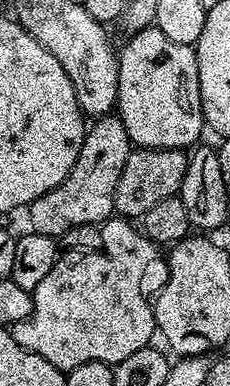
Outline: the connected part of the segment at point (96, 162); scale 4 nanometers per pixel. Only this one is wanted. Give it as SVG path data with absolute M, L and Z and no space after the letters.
M117 116L96 118L83 135L81 152L65 180L57 184L45 196L33 200L26 207L25 215L31 221L30 229L41 236L62 239L62 234L72 232L101 222L115 214L115 189L121 180L121 168L129 160L133 143L125 124Z

